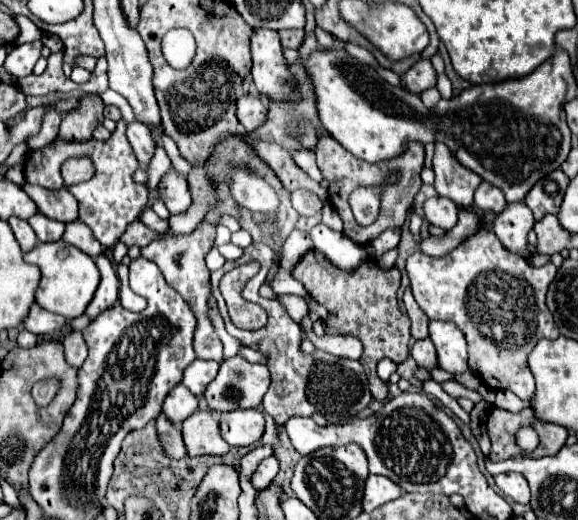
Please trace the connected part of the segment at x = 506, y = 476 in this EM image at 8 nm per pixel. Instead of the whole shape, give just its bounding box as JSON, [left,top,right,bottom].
[494,473,530,503]

